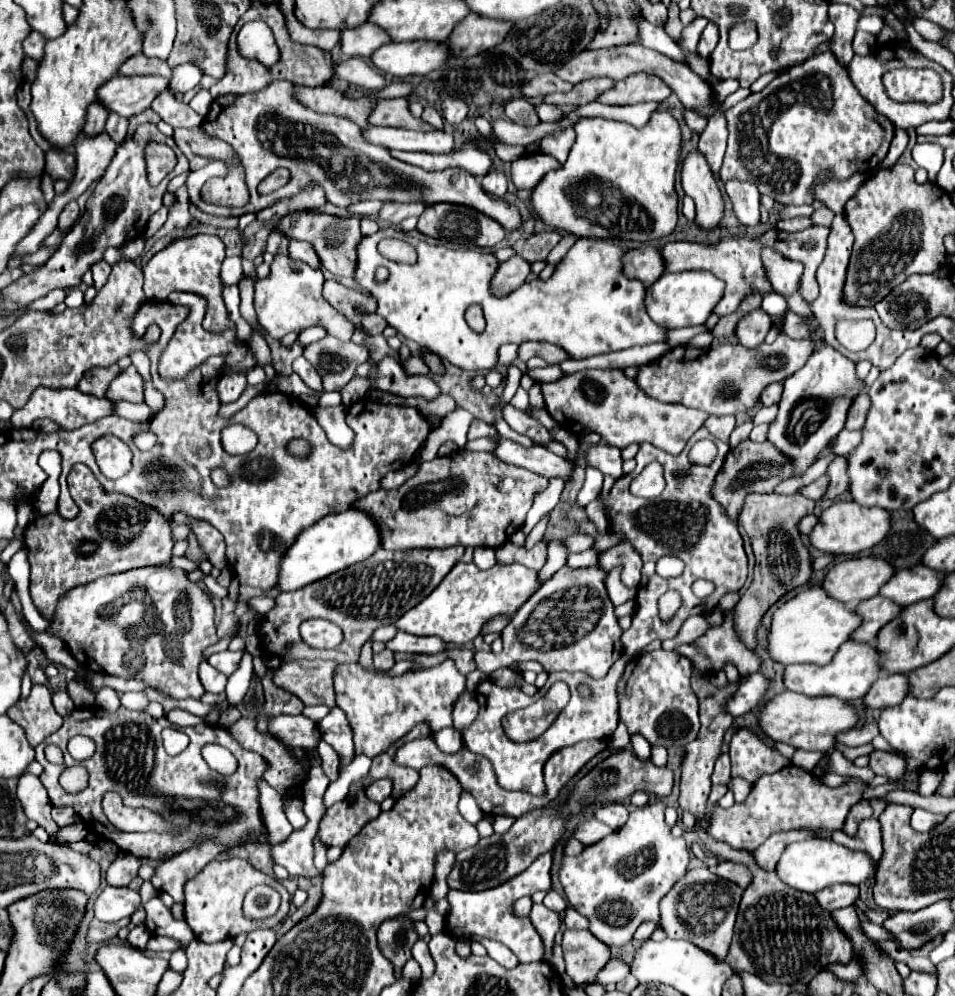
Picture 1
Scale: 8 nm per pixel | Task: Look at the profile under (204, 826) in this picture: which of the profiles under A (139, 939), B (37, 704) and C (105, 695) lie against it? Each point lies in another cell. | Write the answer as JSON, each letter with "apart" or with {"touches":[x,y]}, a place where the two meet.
{"A":"apart","B":{"touches":[51,733]},"C":{"touches":[106,710]}}

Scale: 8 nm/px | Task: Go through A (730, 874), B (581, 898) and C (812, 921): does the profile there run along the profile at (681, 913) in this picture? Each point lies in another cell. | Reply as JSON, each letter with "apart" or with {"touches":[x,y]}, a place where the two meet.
{"A":{"touches":[726,879]},"B":{"touches":[668,891]},"C":{"touches":[733,927]}}

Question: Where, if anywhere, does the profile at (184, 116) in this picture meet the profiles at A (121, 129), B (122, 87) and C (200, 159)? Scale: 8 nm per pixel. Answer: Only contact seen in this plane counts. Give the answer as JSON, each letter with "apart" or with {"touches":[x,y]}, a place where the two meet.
{"A":"apart","B":{"touches":[158,95]},"C":{"touches":[188,127]}}

